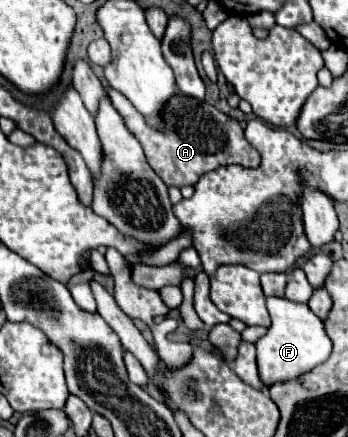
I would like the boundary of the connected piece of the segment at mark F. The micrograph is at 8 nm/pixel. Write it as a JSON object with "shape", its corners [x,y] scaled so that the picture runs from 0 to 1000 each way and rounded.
{"shape":[[[767,680],[767,707],[779,721],[779,748],[733,785],[744,854],[767,881],[848,867],[951,812],[951,780],[928,735],[876,693],[842,693],[819,680]]]}

